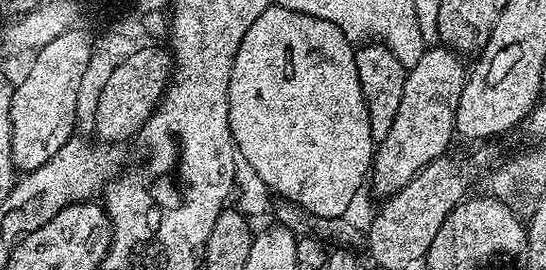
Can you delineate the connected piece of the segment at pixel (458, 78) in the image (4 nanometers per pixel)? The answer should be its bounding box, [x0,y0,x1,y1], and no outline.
[372,45,468,200]

